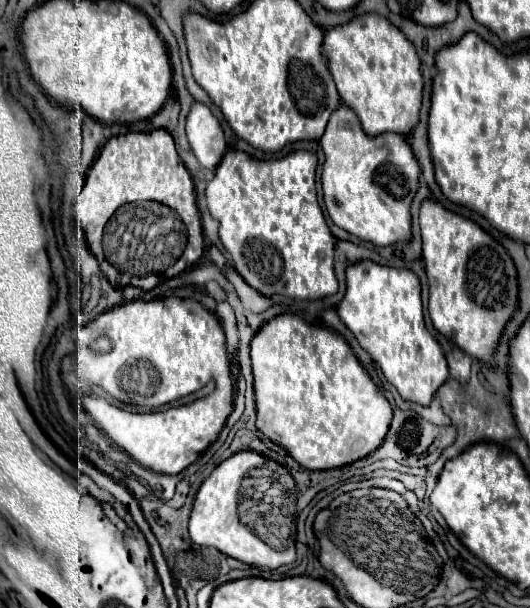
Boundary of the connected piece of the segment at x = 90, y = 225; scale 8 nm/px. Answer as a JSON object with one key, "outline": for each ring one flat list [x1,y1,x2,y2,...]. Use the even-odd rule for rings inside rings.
{"outline":[[155,129,153,133,127,133,119,137,111,137,105,147,101,149,99,157,95,159,93,167,89,169,87,181,77,195,75,203,75,217,79,225,85,231,87,243,91,253,101,265,101,271,105,273,107,281,113,287,119,287,119,275,117,269,111,267,101,249,101,237,103,227,107,219,125,203,133,201,157,201,163,203,179,213,187,227,187,247,183,251,183,271,189,269,201,255,203,255,203,235,201,235,201,219,195,205,195,187,191,181,191,175,183,161,179,159,175,151,173,137,165,129],[171,153,171,159,169,159]]}

